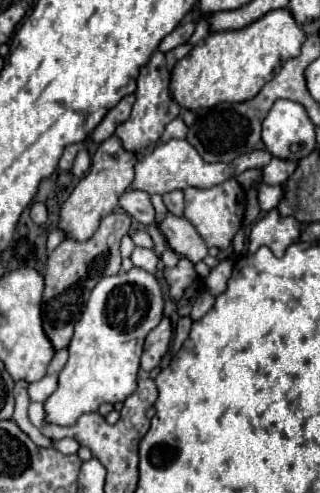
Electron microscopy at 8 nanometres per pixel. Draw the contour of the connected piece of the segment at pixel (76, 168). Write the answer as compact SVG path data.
M84 149L77 154L71 170L76 177L82 178L84 174L89 170L90 163L86 160L91 160L91 158L88 151Z

